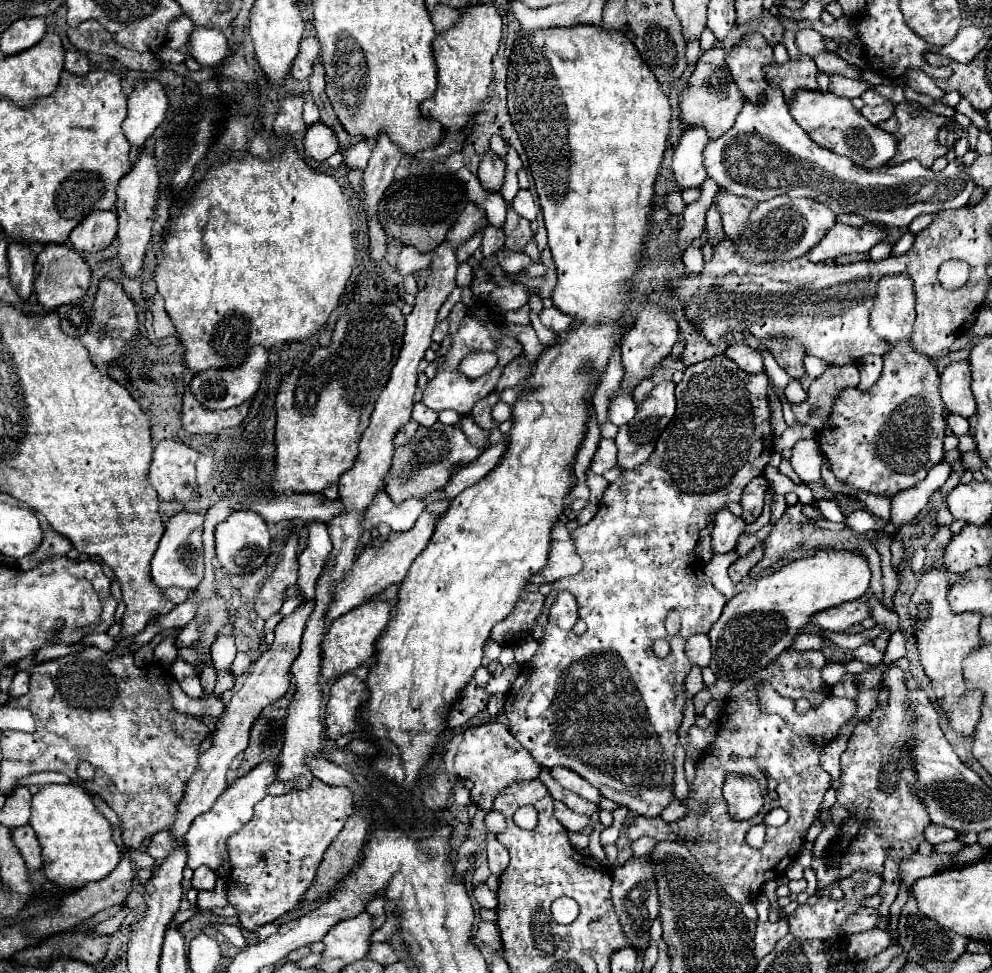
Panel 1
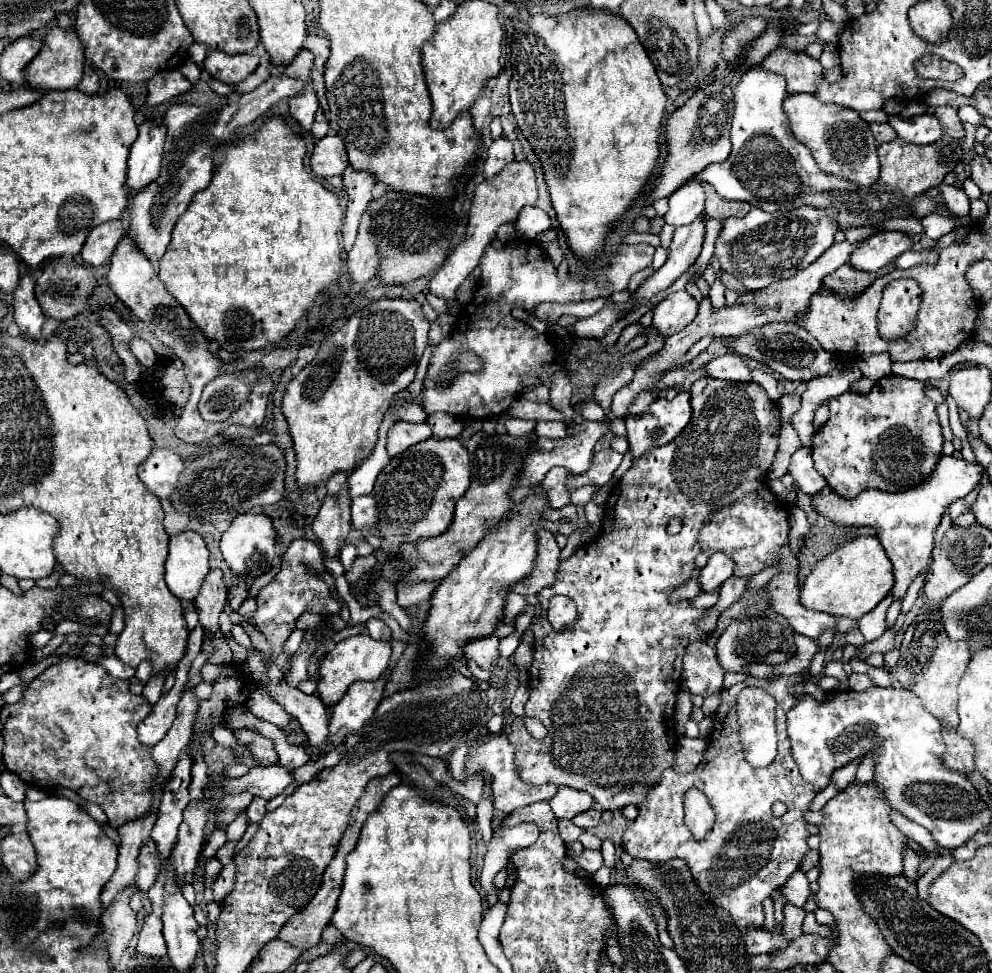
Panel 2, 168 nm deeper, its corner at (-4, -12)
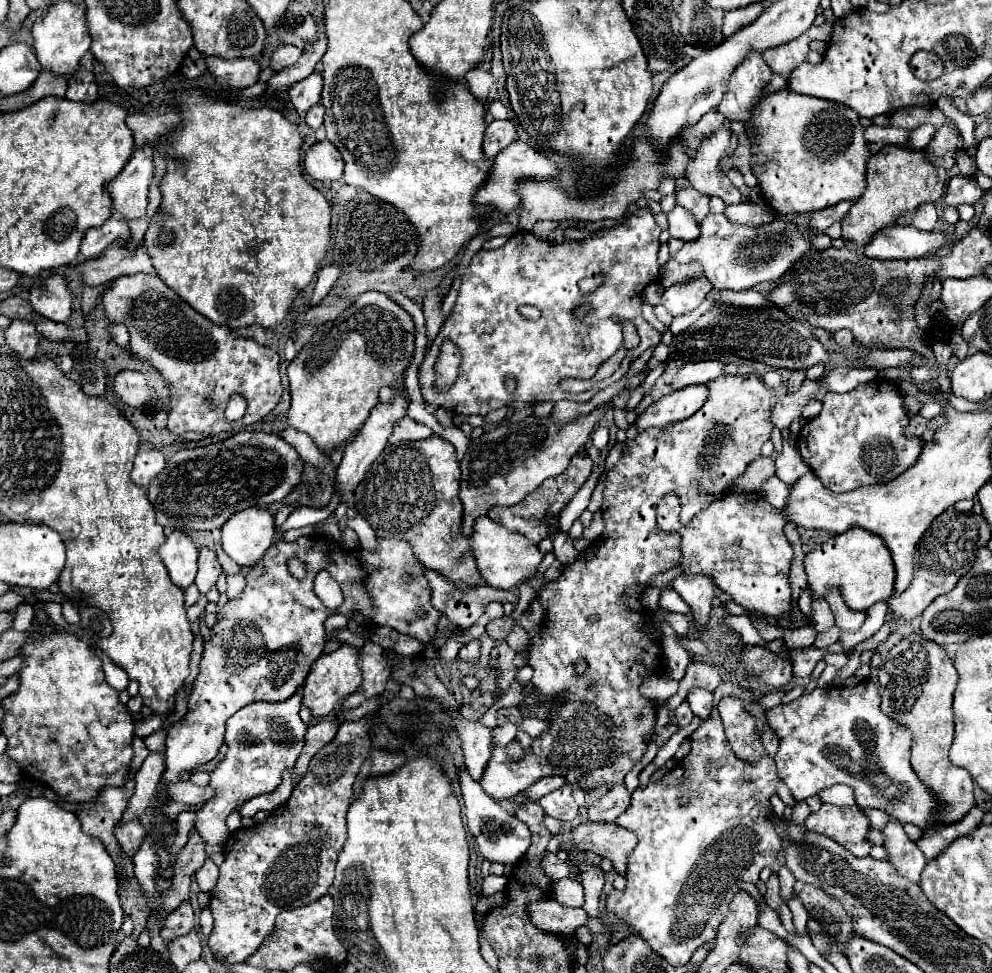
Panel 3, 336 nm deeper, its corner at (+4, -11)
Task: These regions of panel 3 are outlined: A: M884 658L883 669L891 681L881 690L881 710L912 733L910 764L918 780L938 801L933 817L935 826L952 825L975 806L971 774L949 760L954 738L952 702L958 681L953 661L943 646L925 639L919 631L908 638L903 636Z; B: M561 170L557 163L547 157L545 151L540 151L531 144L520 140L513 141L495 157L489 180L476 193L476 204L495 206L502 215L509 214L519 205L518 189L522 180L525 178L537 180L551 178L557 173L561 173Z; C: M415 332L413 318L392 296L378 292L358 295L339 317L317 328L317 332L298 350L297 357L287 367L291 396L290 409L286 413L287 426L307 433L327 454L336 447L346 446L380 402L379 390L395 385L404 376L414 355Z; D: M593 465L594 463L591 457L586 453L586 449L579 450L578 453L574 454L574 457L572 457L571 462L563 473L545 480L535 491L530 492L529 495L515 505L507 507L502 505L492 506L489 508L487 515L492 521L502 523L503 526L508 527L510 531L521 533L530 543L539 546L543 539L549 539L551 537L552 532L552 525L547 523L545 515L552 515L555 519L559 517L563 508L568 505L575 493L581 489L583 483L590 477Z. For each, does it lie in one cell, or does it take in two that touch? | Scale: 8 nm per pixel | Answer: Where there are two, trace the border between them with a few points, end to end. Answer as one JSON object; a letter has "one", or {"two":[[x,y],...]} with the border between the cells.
{"A":"one","B":"one","C":"one","D":"one"}

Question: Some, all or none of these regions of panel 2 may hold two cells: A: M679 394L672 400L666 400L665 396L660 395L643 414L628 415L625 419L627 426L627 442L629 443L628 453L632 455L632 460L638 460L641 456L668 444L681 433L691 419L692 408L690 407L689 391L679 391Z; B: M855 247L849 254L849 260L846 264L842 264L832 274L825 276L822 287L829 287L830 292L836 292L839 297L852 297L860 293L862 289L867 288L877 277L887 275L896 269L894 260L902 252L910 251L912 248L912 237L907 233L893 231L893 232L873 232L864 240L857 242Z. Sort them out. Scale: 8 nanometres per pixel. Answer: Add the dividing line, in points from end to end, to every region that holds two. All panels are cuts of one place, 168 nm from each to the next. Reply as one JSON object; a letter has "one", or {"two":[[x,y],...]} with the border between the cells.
{"A":"one","B":{"two":[[893,263],[890,262],[875,271],[857,270],[846,264]]}}

